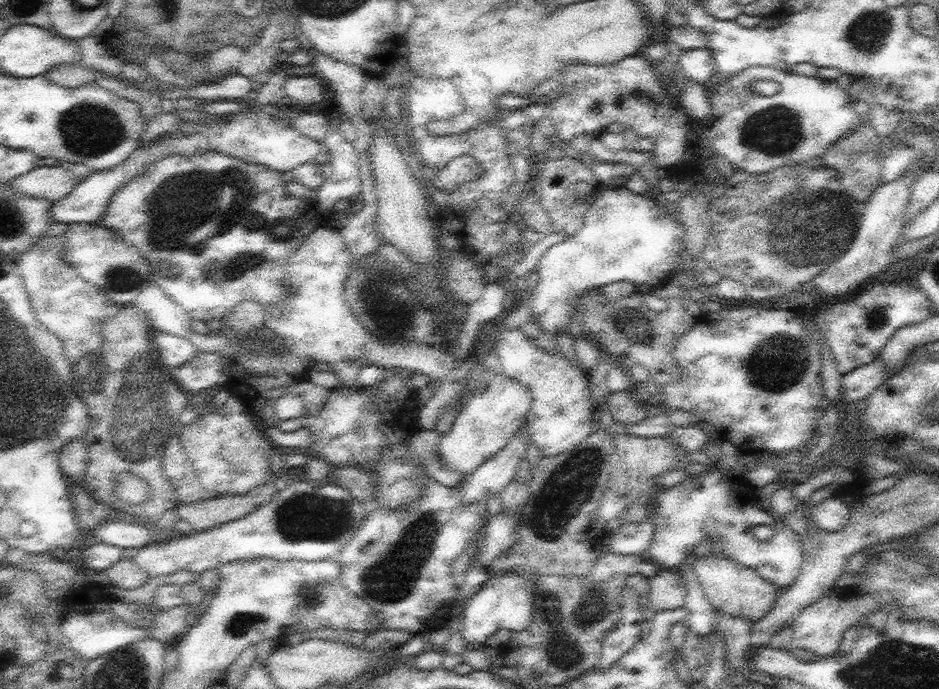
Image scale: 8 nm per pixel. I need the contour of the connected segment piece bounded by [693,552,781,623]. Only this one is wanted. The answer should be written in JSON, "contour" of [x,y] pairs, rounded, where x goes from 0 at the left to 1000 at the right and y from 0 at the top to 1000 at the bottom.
{"contour":[[[771,803],[765,807],[750,807],[738,819],[741,836],[752,861],[752,868],[759,881],[769,887],[771,894],[794,896],[801,904],[812,898],[822,884],[826,864],[832,856],[825,852],[819,842],[814,840],[807,829],[794,823],[782,811],[771,808]]]}

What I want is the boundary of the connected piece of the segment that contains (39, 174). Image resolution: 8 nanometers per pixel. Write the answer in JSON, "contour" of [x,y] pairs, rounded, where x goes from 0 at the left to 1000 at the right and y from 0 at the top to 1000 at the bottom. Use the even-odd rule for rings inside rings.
{"contour":[[[73,239],[44,241],[11,263],[19,283],[60,293],[69,287],[83,269],[83,257]]]}

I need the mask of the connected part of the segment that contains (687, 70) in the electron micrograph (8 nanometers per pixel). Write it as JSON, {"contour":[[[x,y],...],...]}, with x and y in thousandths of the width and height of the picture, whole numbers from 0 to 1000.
{"contour":[[[754,70],[727,73],[723,80],[722,100],[739,119],[751,123],[760,107],[760,81]]]}

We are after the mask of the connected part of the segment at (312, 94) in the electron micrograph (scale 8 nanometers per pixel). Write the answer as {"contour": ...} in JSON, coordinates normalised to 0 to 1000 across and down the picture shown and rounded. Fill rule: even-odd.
{"contour":[[[329,109],[308,110],[302,131],[311,151],[324,149],[330,154],[344,148],[347,123],[344,116]]]}

